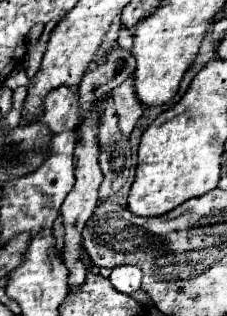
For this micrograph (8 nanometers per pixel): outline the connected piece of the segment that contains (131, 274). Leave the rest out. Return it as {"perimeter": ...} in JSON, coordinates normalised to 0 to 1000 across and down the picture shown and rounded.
{"perimeter":[[[502,842],[485,867],[485,892],[520,924],[581,930],[617,911],[626,854],[608,842]]]}

